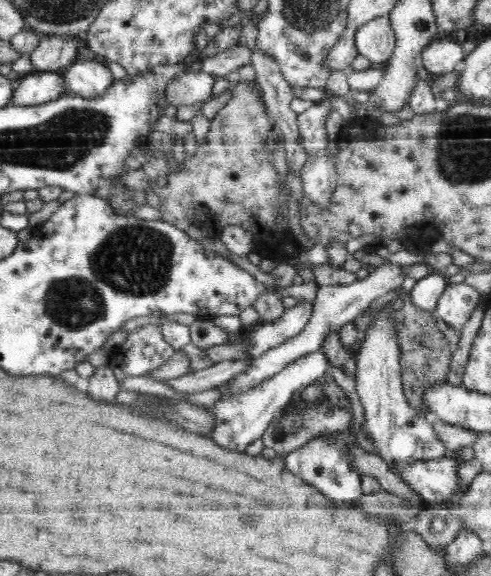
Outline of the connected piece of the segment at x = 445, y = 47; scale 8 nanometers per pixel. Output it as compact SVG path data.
M434 40L426 49L422 51L423 68L430 73L448 73L452 69L457 69L465 53L462 45L454 40Z

